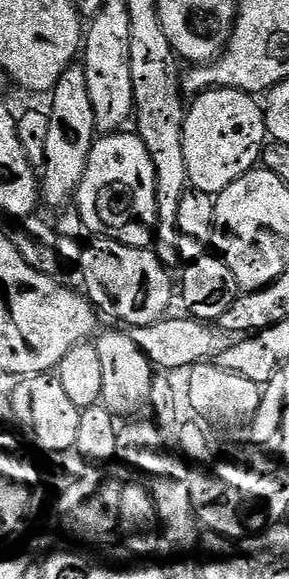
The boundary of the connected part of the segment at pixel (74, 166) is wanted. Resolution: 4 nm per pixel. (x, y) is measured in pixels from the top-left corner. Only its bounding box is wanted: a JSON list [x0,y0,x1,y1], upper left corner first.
[39,65,98,209]

